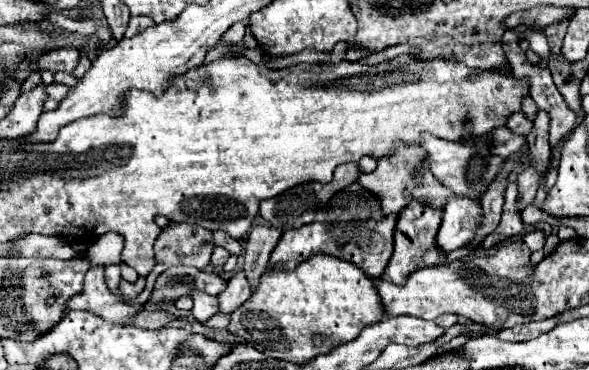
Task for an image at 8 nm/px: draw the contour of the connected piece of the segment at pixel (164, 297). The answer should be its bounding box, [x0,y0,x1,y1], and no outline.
[144,265,226,309]

